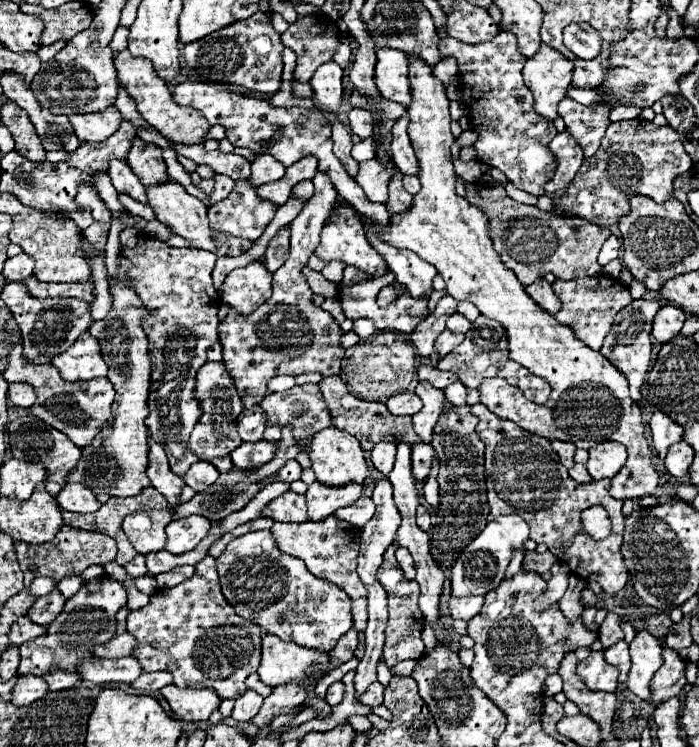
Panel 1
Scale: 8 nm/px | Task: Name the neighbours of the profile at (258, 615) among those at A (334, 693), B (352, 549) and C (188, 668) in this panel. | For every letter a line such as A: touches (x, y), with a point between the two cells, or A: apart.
A: apart
B: touches (314, 575)
C: touches (231, 604)

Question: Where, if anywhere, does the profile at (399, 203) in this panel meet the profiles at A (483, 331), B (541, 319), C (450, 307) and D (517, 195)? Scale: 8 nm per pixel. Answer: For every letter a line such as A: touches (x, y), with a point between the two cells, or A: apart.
A: apart
B: touches (405, 210)
C: apart
D: apart

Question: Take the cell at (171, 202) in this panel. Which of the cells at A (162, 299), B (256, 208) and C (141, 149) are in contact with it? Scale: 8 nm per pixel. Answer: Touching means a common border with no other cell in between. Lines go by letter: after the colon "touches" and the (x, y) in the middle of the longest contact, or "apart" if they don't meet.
A: touches (206, 250)
B: touches (222, 231)
C: touches (157, 182)

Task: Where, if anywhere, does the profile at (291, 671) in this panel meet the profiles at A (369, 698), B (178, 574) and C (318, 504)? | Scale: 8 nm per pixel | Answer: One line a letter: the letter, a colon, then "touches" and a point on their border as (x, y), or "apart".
A: apart
B: apart
C: apart

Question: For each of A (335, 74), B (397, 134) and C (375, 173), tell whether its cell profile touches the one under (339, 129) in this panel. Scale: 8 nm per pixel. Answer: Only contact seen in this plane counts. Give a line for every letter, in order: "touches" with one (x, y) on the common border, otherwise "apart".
A: touches (328, 110)
B: apart
C: touches (357, 169)

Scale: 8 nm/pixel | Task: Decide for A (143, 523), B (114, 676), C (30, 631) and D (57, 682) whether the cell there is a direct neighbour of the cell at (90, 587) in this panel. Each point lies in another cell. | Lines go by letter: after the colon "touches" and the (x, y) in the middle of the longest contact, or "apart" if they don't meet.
A: apart
B: touches (82, 663)
C: touches (34, 638)
D: touches (63, 670)

